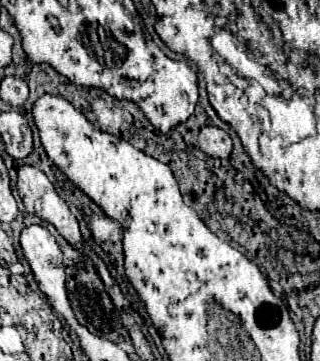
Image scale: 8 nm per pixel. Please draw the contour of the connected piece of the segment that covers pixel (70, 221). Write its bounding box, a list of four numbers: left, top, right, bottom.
[17,165,83,247]

